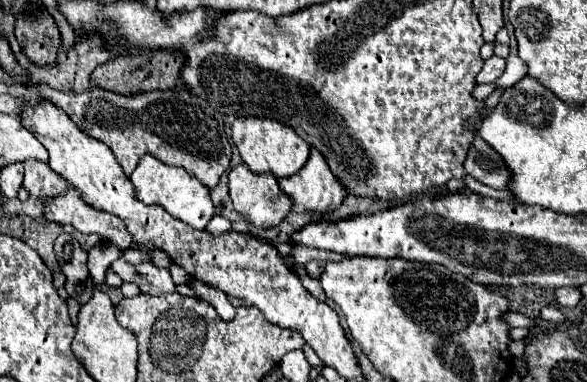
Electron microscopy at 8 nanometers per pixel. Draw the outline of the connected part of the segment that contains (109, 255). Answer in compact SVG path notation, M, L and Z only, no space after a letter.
M105 241L89 251L87 267L89 267L89 273L91 273L91 277L93 277L93 281L95 281L97 287L103 285L103 281L105 281L105 271L111 267L111 263L113 263L115 259L123 257L125 251L127 251L127 249L117 247L117 245L113 245L113 243L105 243Z

